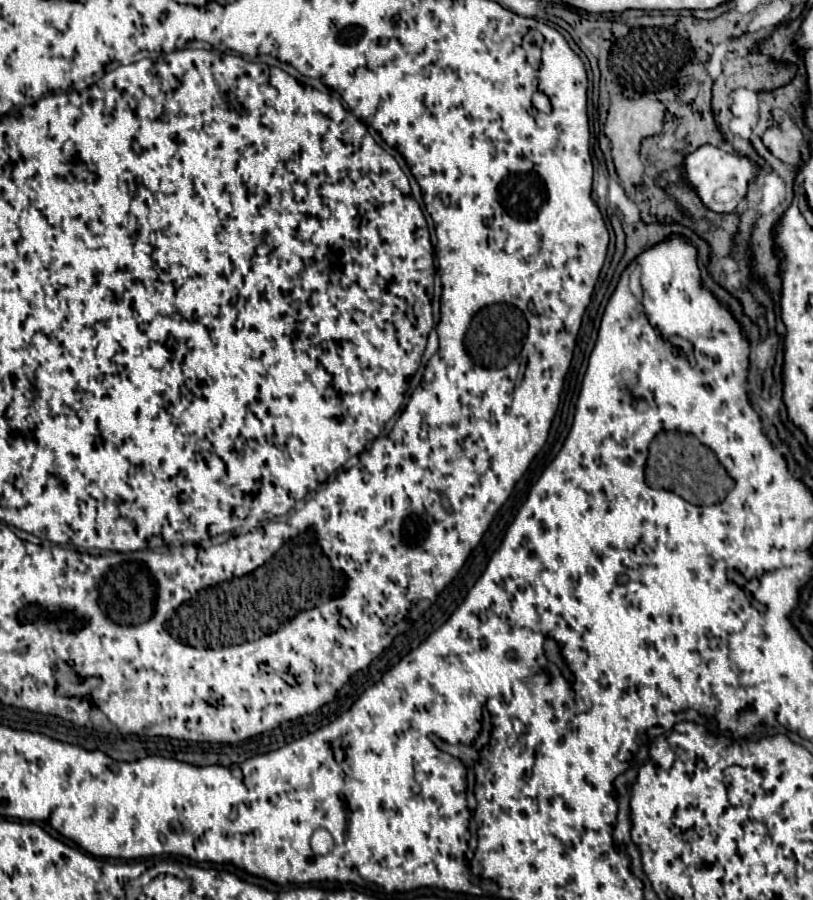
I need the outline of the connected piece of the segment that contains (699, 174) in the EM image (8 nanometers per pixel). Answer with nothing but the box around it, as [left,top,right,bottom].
[684,146,760,212]

